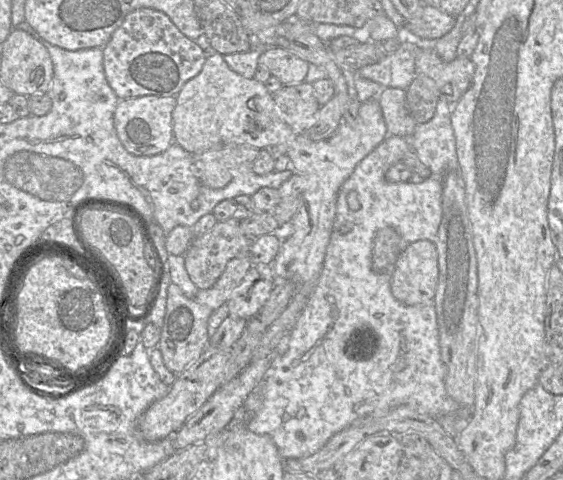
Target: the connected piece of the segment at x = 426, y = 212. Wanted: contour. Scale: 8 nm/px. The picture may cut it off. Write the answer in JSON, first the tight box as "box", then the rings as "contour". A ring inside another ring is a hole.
{"box":[246,99,467,461],"contour":[[[438,99],[434,116],[426,123],[417,124],[411,138],[388,135],[356,165],[338,191],[332,232],[318,280],[289,333],[287,350],[282,356],[274,358],[260,384],[261,407],[246,420],[251,432],[272,438],[284,461],[310,456],[319,451],[334,434],[359,418],[383,416],[398,406],[411,406],[433,418],[447,414],[464,415],[467,412],[445,389],[446,368],[440,355],[433,303],[409,306],[397,301],[390,289],[391,274],[375,272],[371,261],[374,236],[384,227],[394,228],[405,243],[434,241],[442,218],[444,176],[450,171],[459,171],[456,140],[451,125],[451,113],[456,104]],[[410,149],[430,169],[430,177],[420,183],[387,182],[386,171],[401,161]],[[351,191],[358,194],[360,208],[357,211],[348,207],[347,195]],[[345,224],[350,230],[342,234],[340,228]]]}

